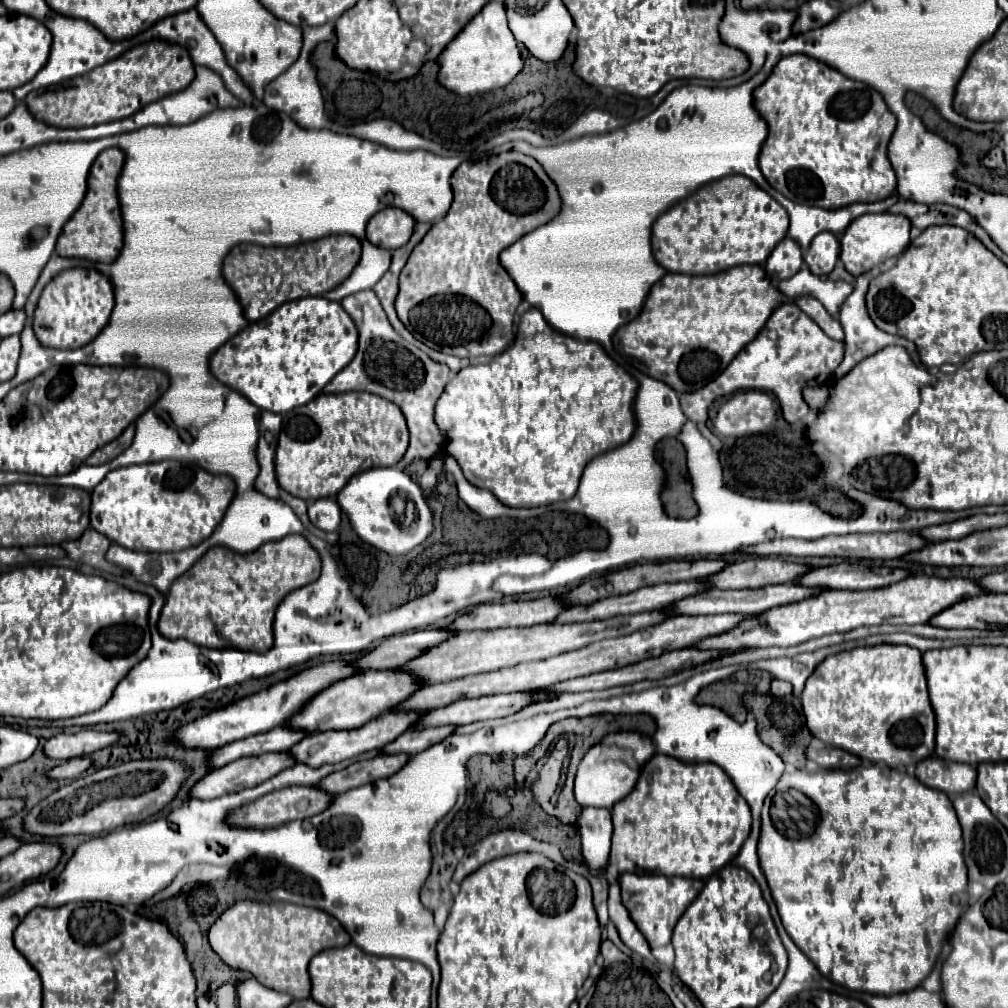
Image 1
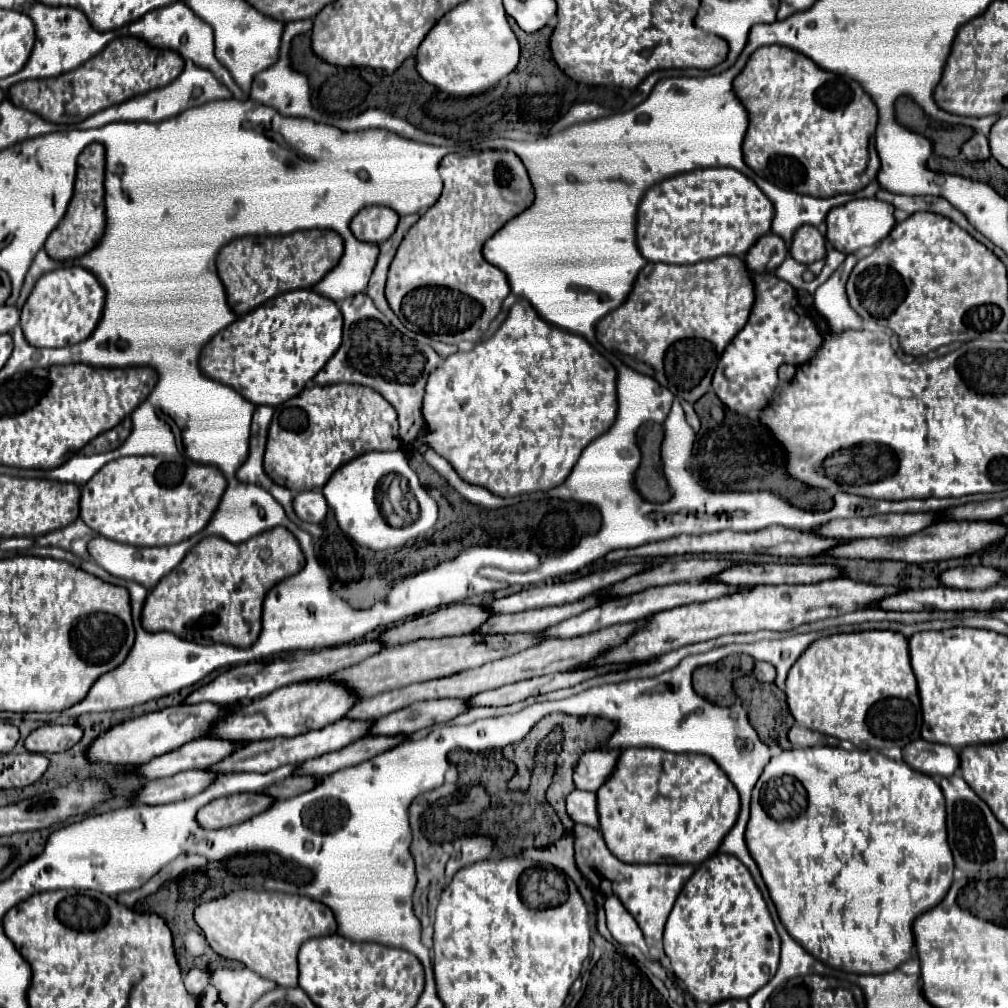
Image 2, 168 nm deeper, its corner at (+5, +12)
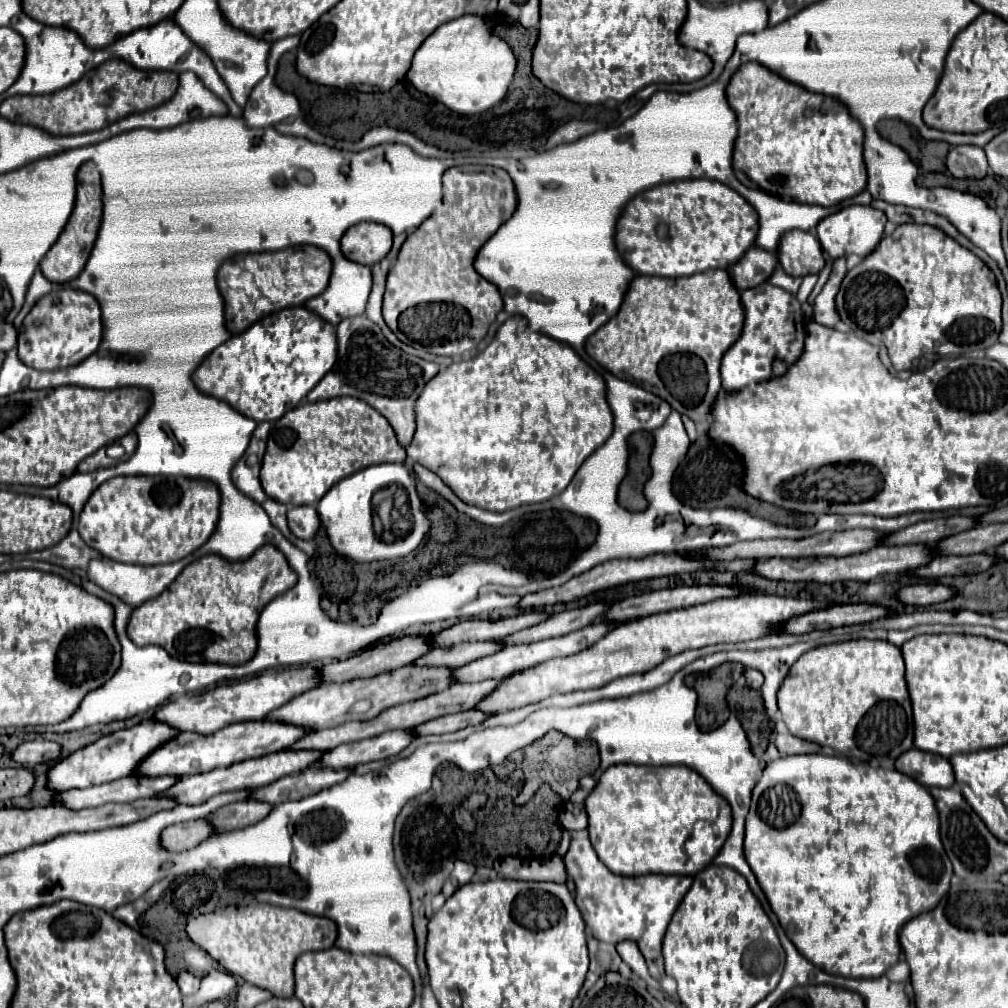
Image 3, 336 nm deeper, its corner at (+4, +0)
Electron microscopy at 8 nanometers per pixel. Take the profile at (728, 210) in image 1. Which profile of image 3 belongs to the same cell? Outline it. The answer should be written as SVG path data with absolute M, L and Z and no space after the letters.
M678 180L672 184L654 186L628 202L624 214L618 220L616 228L616 244L628 266L632 266L640 274L648 276L664 276L664 278L680 278L692 276L712 268L728 268L736 264L750 246L754 246L758 236L758 214L756 210L740 198L736 190L724 186L718 180Z

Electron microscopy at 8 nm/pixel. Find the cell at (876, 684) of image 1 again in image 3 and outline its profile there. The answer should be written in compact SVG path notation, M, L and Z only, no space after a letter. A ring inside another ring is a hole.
M850 640L818 646L802 654L788 678L780 686L778 708L788 730L804 740L816 742L820 746L830 746L836 752L842 752L850 758L858 756L868 764L878 764L884 758L896 760L900 754L914 746L914 720L912 720L912 702L904 678L904 658L898 646L884 640ZM868 718L862 726L862 720ZM876 734L876 738L874 738Z

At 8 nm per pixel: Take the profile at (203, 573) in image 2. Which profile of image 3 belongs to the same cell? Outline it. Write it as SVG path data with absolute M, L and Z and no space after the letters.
M260 546L250 558L240 560L240 562L230 562L222 556L210 554L202 556L196 562L188 564L180 578L172 582L160 596L146 600L140 604L130 618L128 624L128 636L136 646L148 646L156 644L168 650L172 658L178 660L188 660L188 662L220 662L220 664L244 664L248 662L258 648L258 638L256 638L256 622L262 612L262 608L276 598L278 594L284 594L296 584L298 576L290 568L288 560L284 554L272 546Z

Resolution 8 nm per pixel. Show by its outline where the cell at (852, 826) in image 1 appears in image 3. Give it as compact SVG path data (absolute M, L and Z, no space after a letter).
M804 754L804 756L784 756L784 758L778 758L778 760L770 762L770 764L764 768L762 778L758 780L758 784L756 784L756 788L754 788L754 792L752 792L752 804L750 804L750 812L748 812L748 818L746 818L746 840L744 840L744 854L746 854L746 860L748 860L750 868L752 868L752 872L756 874L758 882L760 882L760 886L762 886L762 890L764 890L764 894L766 894L766 898L768 898L772 910L774 910L774 914L778 916L778 920L780 920L780 924L782 924L782 928L784 928L784 932L786 932L786 936L792 940L792 944L798 948L798 952L800 952L804 958L808 958L812 964L816 964L818 968L822 968L822 970L828 972L828 974L836 974L836 976L844 976L844 978L880 978L880 976L884 976L884 974L888 972L888 968L894 966L894 964L900 960L902 948L900 948L898 936L900 936L902 926L904 926L906 922L910 922L912 918L916 918L918 914L928 912L928 910L934 910L936 904L938 904L938 902L948 894L948 890L950 890L952 864L950 864L950 860L948 860L948 856L946 856L946 852L944 852L942 840L940 840L938 810L936 810L936 804L934 804L932 794L930 794L924 786L920 786L916 780L908 778L906 774L900 774L895 768L887 769L881 766L879 762L874 766L874 764L868 764L868 762L856 763L848 760L848 758L836 758L836 756L826 756L826 754Z

